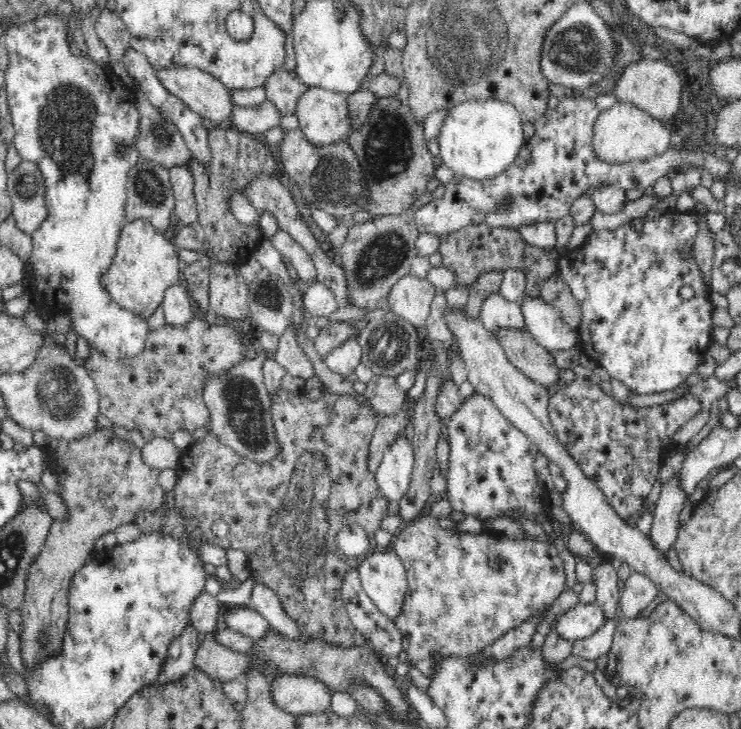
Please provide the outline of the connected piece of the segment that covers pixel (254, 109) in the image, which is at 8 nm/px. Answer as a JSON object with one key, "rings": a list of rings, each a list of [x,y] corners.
{"rings":[[[266,99],[249,107],[235,106],[229,124],[235,130],[261,136],[264,131],[280,126],[280,117],[278,107]]]}

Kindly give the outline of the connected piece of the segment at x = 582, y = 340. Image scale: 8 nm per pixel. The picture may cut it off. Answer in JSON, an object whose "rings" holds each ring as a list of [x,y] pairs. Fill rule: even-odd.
{"rings":[[[673,209],[671,212],[661,214],[655,217],[642,216],[641,231],[636,231],[628,222],[619,226],[616,230],[594,230],[586,241],[578,248],[568,251],[567,257],[570,260],[572,270],[570,272],[557,273],[562,276],[564,282],[568,283],[569,290],[574,296],[578,308],[580,309],[581,322],[577,329],[578,343],[583,357],[587,358],[589,364],[602,366],[614,380],[619,380],[624,386],[627,386],[634,395],[660,394],[668,390],[676,390],[682,385],[688,385],[690,381],[696,378],[697,368],[704,361],[708,347],[711,343],[712,330],[712,312],[715,308],[710,302],[710,294],[706,284],[706,277],[703,269],[699,267],[693,252],[693,243],[698,232],[698,218],[693,213],[678,212]],[[682,286],[690,286],[694,290],[694,296],[685,300],[680,296],[678,290]]]}

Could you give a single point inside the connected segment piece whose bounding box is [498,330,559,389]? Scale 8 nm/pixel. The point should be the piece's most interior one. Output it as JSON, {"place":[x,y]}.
{"place":[536,363]}

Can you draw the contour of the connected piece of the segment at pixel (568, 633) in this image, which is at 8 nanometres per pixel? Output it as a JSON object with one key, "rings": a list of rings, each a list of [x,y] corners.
{"rings":[[[597,602],[577,603],[558,616],[555,628],[557,634],[568,641],[582,640],[594,634],[605,623],[604,611]]]}

